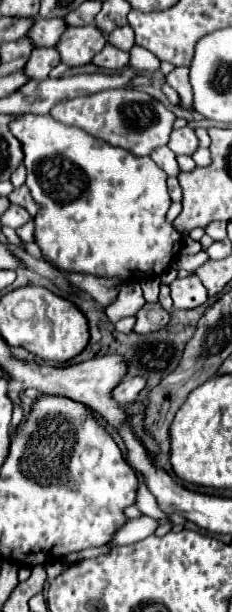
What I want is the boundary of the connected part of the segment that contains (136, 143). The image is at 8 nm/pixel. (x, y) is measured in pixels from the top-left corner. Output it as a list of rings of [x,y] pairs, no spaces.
[[[103,90],[91,96],[71,98],[57,104],[51,110],[51,116],[57,122],[81,128],[93,138],[99,138],[111,146],[127,148],[135,156],[147,156],[155,148],[167,144],[171,126],[175,122],[175,116],[161,102],[139,90]]]

